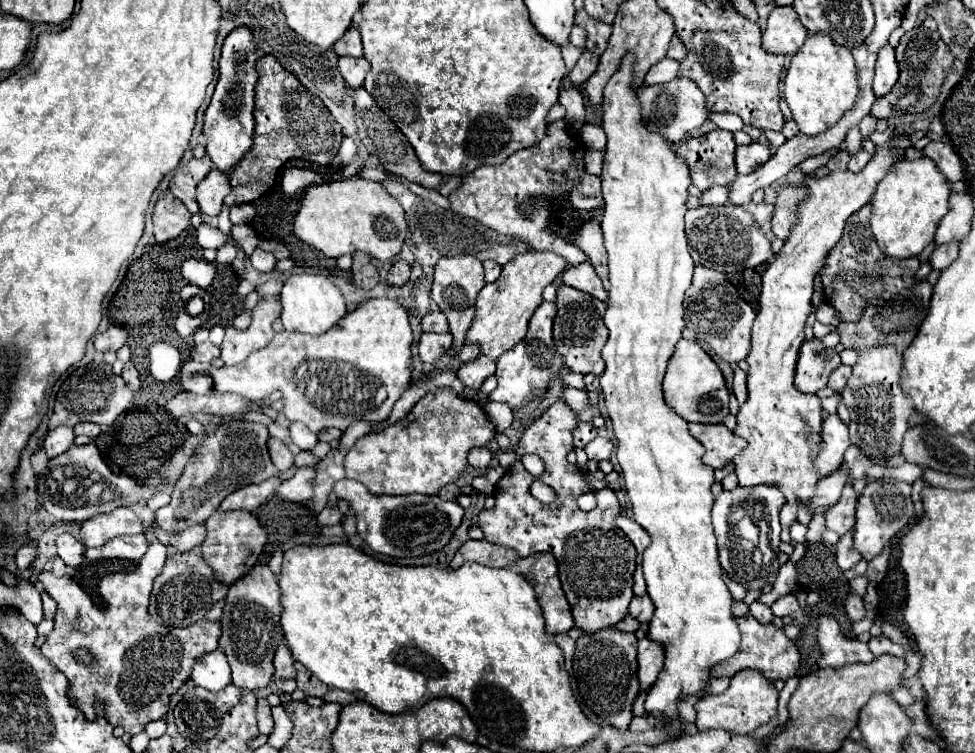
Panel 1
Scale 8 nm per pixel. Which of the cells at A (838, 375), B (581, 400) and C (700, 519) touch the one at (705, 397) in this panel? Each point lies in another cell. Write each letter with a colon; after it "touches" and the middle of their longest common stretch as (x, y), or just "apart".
A: apart
B: apart
C: touches (662, 390)

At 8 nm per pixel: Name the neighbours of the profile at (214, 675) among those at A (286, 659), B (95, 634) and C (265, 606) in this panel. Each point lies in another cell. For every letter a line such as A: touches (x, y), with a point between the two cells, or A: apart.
A: apart
B: touches (196, 660)
C: touches (227, 662)

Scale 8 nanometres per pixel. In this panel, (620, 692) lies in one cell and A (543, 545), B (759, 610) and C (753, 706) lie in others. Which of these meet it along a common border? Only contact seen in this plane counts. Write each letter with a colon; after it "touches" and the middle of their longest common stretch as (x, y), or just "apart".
A: touches (599, 630)
B: apart
C: apart

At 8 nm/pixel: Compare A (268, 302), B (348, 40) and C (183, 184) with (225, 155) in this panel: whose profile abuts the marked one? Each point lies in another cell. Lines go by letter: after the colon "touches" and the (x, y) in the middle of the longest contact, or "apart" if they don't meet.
A: apart
B: apart
C: touches (210, 160)

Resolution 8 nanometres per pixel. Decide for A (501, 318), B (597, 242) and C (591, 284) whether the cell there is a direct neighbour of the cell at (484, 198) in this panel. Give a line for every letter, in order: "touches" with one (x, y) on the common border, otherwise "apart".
A: touches (552, 252)
B: touches (581, 250)
C: touches (578, 264)

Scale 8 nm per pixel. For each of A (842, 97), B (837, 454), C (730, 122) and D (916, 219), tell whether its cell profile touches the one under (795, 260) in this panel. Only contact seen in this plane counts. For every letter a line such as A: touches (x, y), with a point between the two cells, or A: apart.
A: apart
B: touches (820, 448)
C: apart
D: touches (881, 179)

